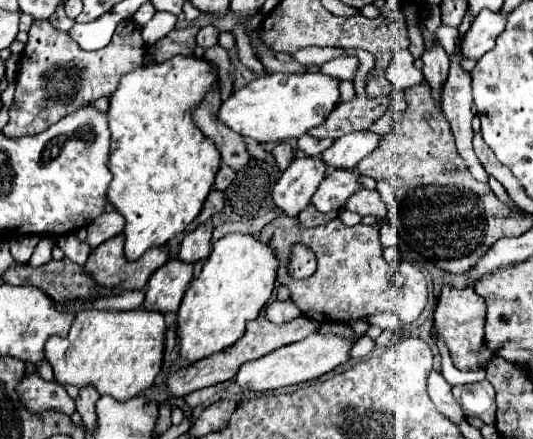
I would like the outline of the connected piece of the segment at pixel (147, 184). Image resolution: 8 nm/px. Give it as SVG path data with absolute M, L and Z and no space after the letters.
M174 56L162 64L132 70L120 78L116 92L110 96L108 128L110 128L110 160L112 182L106 198L124 216L124 256L128 262L138 260L146 250L164 246L170 238L184 232L188 224L200 214L208 192L214 186L216 172L220 168L220 154L212 142L202 138L202 132L194 126L190 110L206 96L206 90L218 80L212 64L194 56Z

